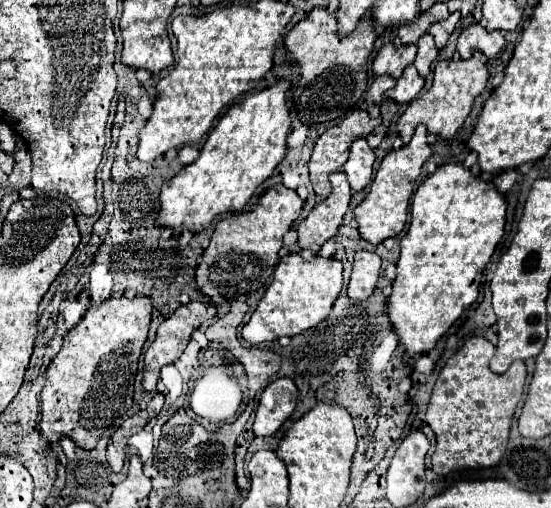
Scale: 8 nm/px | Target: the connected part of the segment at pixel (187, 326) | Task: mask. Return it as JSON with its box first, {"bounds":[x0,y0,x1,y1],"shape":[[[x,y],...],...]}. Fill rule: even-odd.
{"bounds":[143,301,217,391],"shape":[[[189,301],[181,305],[169,319],[165,319],[159,329],[153,345],[145,353],[143,367],[143,389],[153,391],[159,379],[159,369],[179,359],[183,349],[187,347],[193,329],[197,329],[205,319],[217,315],[213,305],[205,305],[201,301]]]}

